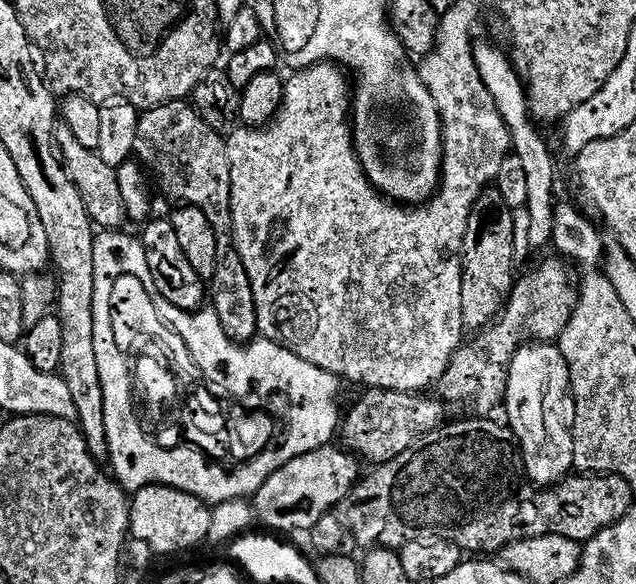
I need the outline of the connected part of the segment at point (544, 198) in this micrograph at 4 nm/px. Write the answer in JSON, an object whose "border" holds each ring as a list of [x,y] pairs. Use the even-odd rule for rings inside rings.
{"border":[[[478,42],[474,45],[474,61],[480,70],[484,86],[488,86],[488,94],[492,94],[492,102],[496,102],[496,110],[500,110],[500,118],[504,118],[506,129],[510,131],[510,147],[516,157],[516,164],[524,168],[522,180],[528,182],[528,198],[525,204],[528,214],[528,242],[534,250],[547,247],[553,238],[553,214],[556,205],[554,156],[550,153],[545,138],[538,133],[539,125],[530,114],[528,90],[511,59],[492,45]]]}

